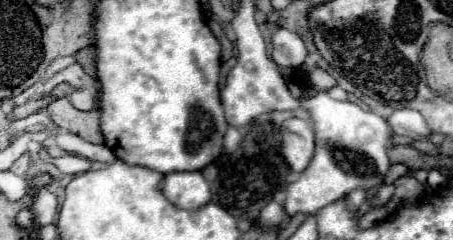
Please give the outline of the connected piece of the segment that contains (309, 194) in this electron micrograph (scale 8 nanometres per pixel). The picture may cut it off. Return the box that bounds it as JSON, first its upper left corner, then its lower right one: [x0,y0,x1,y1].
[287,92,391,214]

